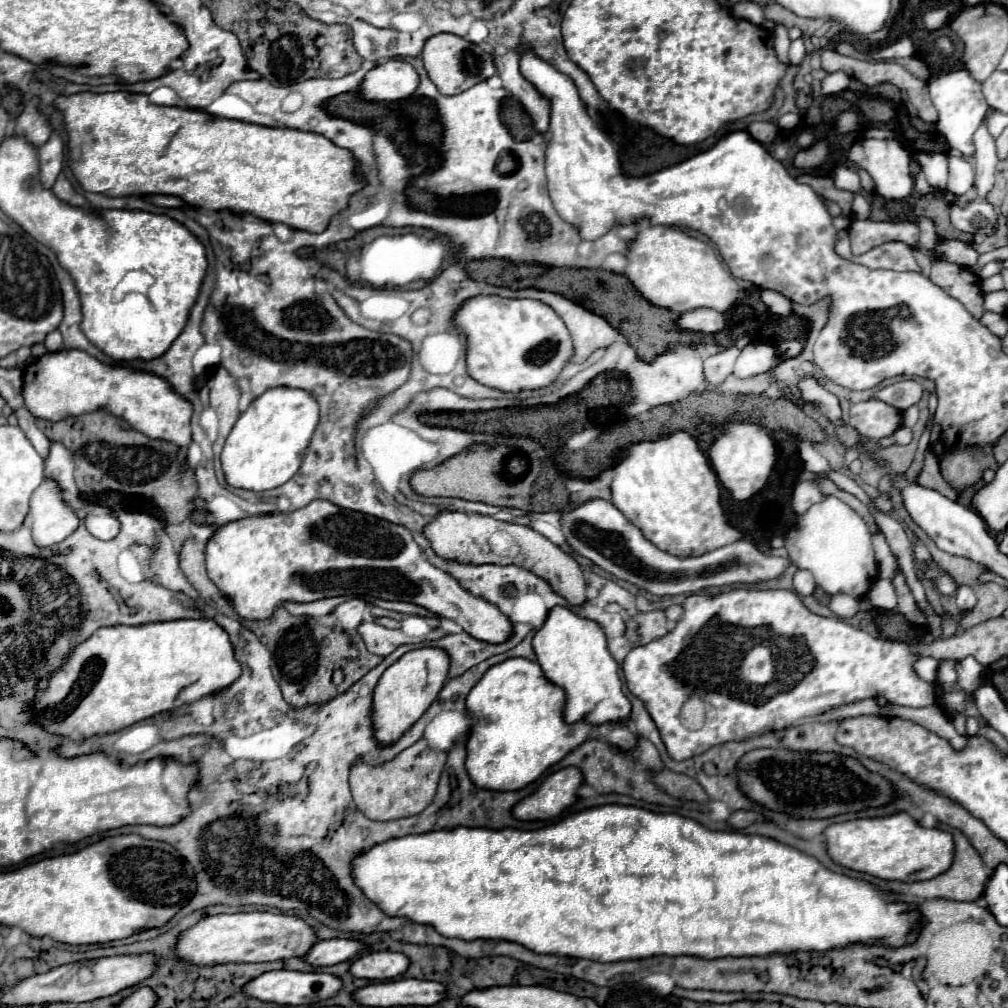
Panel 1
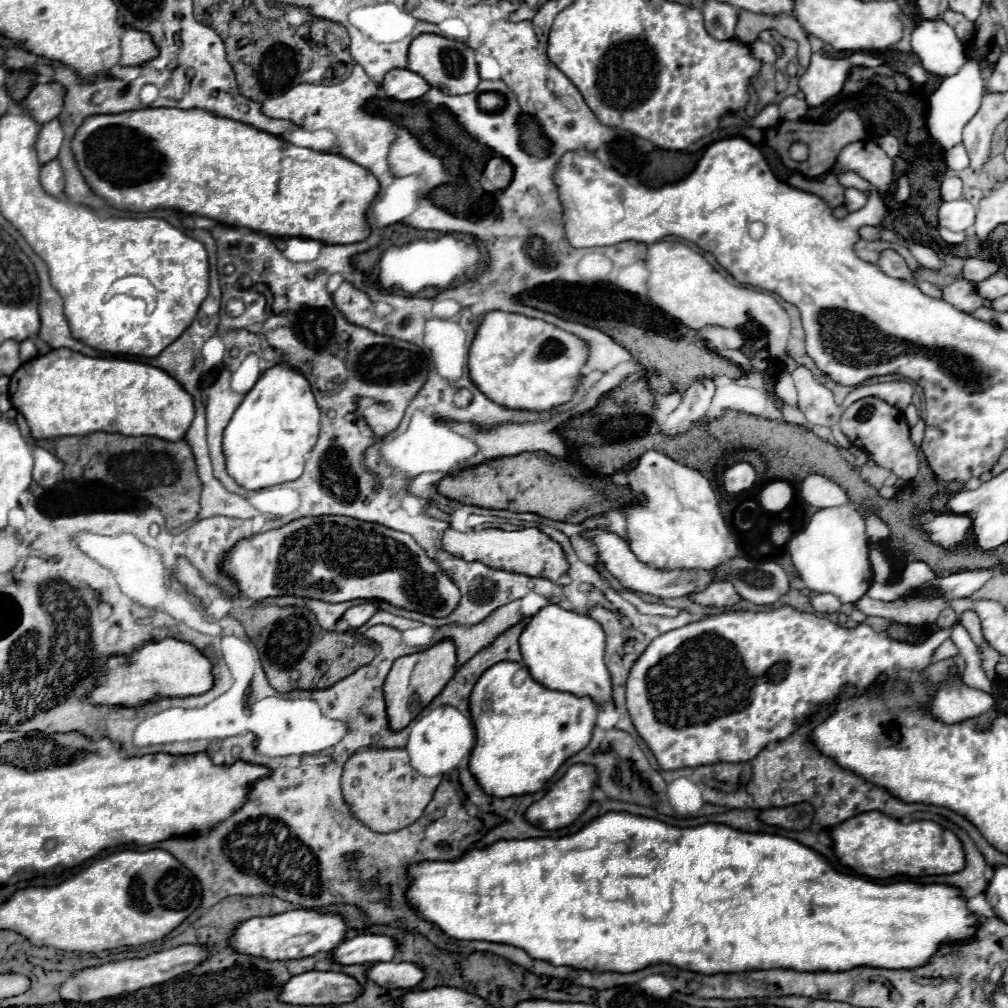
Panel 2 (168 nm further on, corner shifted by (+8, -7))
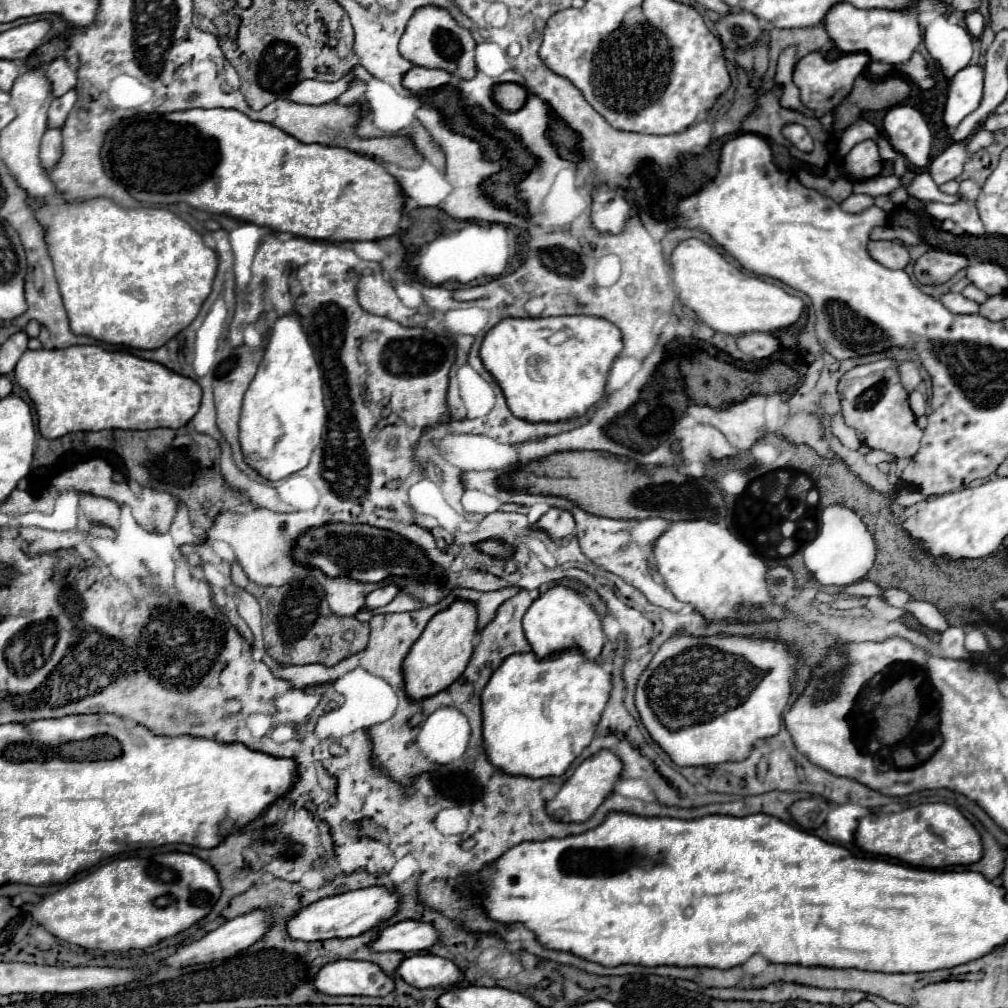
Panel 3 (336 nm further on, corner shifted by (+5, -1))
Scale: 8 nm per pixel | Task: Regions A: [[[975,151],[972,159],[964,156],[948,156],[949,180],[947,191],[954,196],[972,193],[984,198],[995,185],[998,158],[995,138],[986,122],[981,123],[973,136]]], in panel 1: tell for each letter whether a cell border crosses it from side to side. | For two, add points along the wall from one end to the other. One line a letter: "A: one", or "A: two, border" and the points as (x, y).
A: two, border (971, 160), (974, 166), (973, 191)

